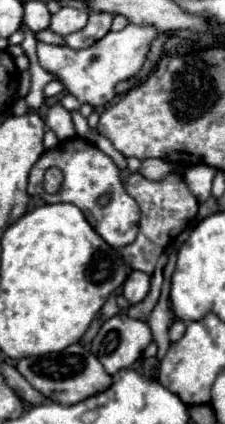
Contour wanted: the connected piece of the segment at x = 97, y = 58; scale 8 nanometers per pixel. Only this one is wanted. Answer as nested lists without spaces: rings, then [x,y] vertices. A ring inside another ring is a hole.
[[[128,24],[124,30],[108,32],[104,38],[96,40],[92,46],[82,50],[38,42],[38,58],[40,66],[48,68],[48,72],[52,72],[68,88],[68,92],[72,92],[82,104],[88,102],[92,106],[102,106],[116,96],[114,86],[118,82],[132,78],[140,72],[146,54],[150,50],[150,42],[156,36],[158,36],[156,28],[140,28],[136,24]]]

